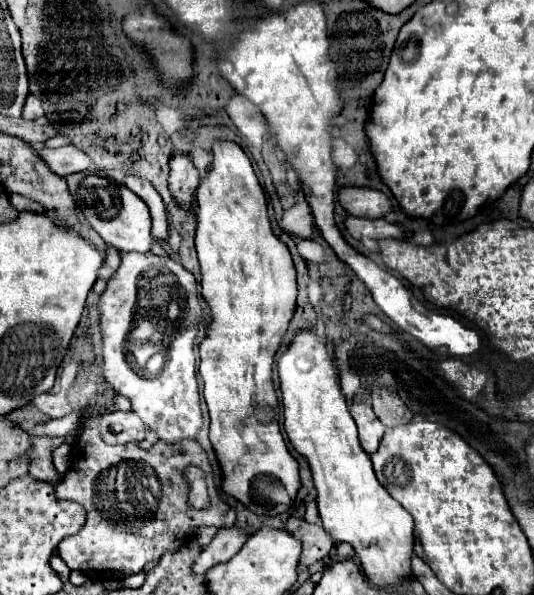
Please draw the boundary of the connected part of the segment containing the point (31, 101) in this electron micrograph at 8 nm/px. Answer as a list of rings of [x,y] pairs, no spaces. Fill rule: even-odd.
[[[28,96],[26,98],[26,104],[24,104],[24,110],[22,110],[22,118],[26,120],[36,120],[40,118],[44,112],[42,112],[42,106],[40,106],[40,100],[36,96]]]

